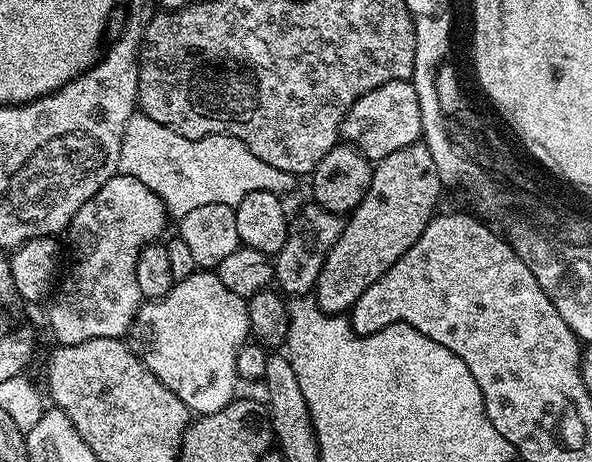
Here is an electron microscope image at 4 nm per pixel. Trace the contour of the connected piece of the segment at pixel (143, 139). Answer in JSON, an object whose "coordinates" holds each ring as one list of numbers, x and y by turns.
{"coordinates":[[134,114,126,122,122,134,122,150,120,151,119,175,138,178,142,186,146,186,158,194,160,201,173,217,179,218,190,214,190,210,198,210,198,206,211,204,237,205,246,198,246,194,254,194,258,190,285,194,292,188,294,177,289,172,278,170,262,158,258,158,245,144,232,136,204,136,201,140,182,138,174,130,154,122,149,116]]}

